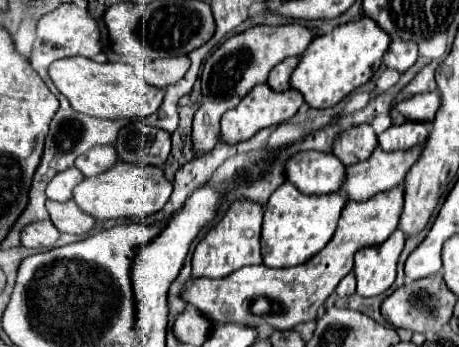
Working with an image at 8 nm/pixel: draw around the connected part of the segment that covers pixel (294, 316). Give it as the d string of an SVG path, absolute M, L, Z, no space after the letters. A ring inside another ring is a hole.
M399 186L383 194L377 194L365 202L347 200L341 212L341 220L335 230L335 236L319 254L315 254L305 264L283 268L283 270L275 270L275 268L267 268L265 264L259 264L259 266L245 266L219 280L197 278L183 292L183 300L187 300L191 306L207 314L211 322L221 322L221 324L237 322L247 326L269 324L275 330L291 330L301 322L315 320L317 310L325 304L329 294L353 270L353 256L363 248L383 244L397 230L401 210L403 210L403 188ZM261 296L267 298L273 304L273 308L269 314L257 316L251 312L251 306Z

